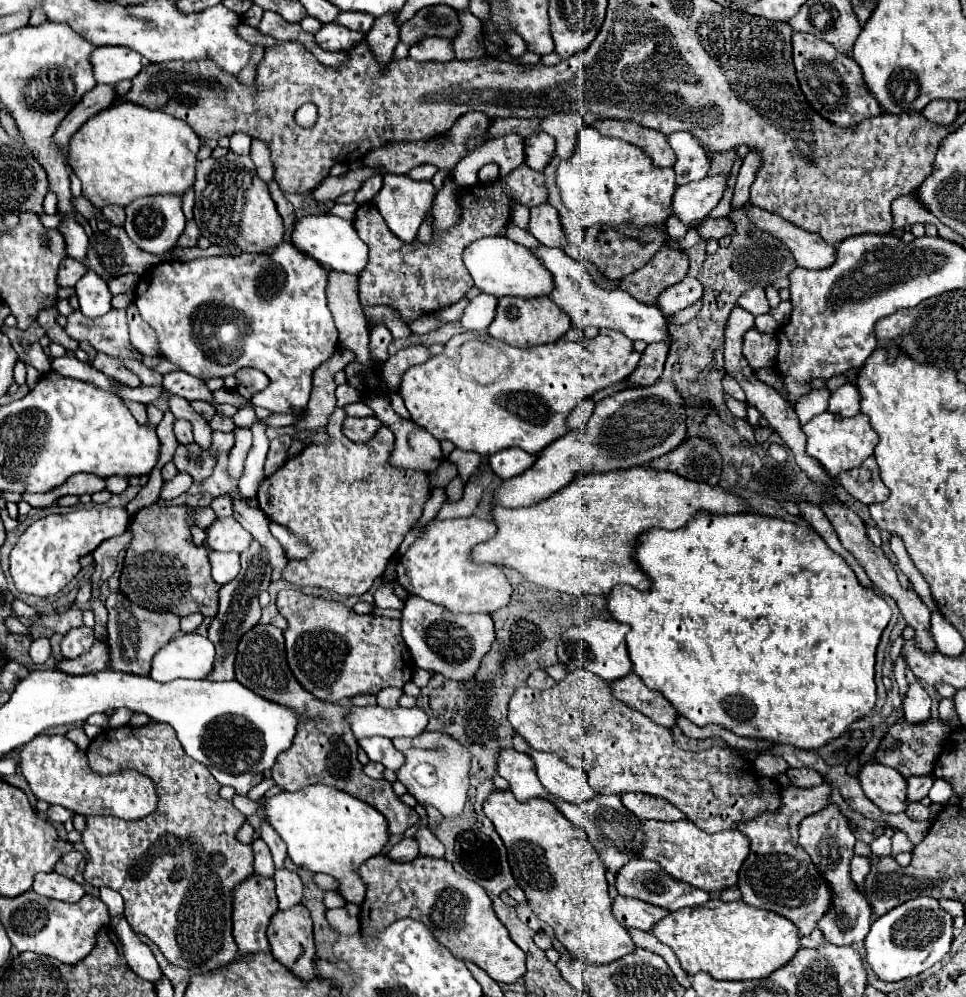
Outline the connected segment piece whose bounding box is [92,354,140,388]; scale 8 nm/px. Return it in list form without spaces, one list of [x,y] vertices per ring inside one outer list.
[[[98,354],[96,360],[92,362],[92,366],[94,366],[96,370],[112,376],[114,380],[118,380],[118,382],[124,384],[124,386],[132,386],[132,388],[134,388],[134,386],[140,386],[138,376],[130,374],[126,368],[122,368],[122,364],[118,364],[118,360],[114,360],[114,358],[106,356],[106,354]]]

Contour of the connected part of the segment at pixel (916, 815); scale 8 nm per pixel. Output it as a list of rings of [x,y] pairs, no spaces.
[[[912,802],[906,810],[906,816],[910,816],[912,820],[928,820],[930,818],[930,808],[922,806],[920,802]]]

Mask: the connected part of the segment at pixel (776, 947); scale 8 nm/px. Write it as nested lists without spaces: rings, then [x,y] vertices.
[[[710,898],[704,906],[670,912],[652,934],[674,950],[686,974],[708,972],[716,980],[768,978],[800,950],[800,932],[784,916],[744,902],[722,902],[720,898]]]

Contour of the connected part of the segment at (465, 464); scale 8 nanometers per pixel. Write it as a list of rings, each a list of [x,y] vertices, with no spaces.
[[[454,448],[454,452],[448,456],[448,460],[452,460],[452,462],[456,464],[456,468],[458,468],[458,472],[460,472],[460,478],[462,478],[462,482],[466,484],[468,478],[472,476],[472,472],[480,466],[482,456],[478,456],[476,452],[466,452],[466,450]]]

